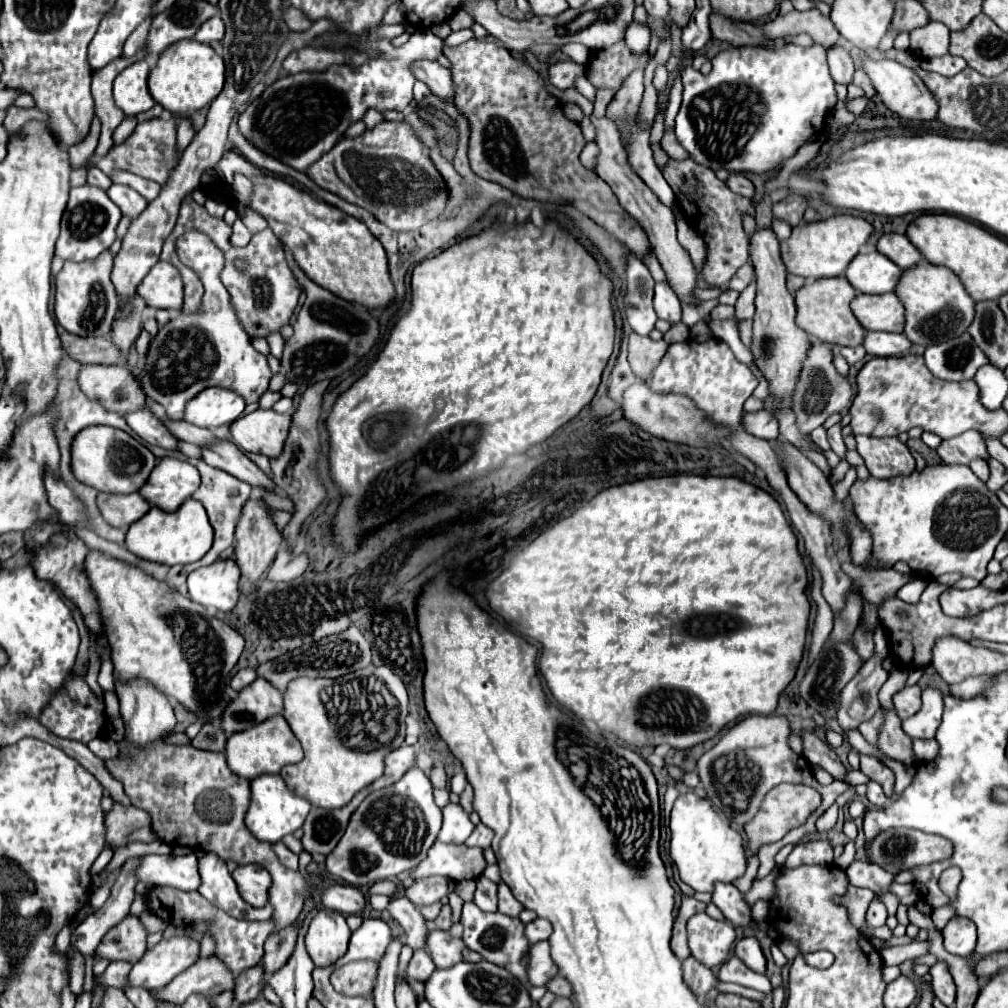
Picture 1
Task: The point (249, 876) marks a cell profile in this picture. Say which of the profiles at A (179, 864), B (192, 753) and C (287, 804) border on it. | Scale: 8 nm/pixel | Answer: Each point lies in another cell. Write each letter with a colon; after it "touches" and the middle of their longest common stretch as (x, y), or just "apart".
A: apart
B: touches (268, 873)
C: apart

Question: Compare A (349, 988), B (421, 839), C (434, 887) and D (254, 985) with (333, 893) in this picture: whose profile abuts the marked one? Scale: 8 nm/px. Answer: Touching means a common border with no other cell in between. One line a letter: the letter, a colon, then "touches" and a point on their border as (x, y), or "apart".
A: apart
B: touches (349, 884)
C: apart
D: apart

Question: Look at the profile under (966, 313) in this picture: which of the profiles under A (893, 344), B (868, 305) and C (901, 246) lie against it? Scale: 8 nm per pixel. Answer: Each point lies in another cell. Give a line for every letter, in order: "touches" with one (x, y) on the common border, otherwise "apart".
A: touches (907, 337)
B: touches (904, 310)
C: touches (912, 266)

